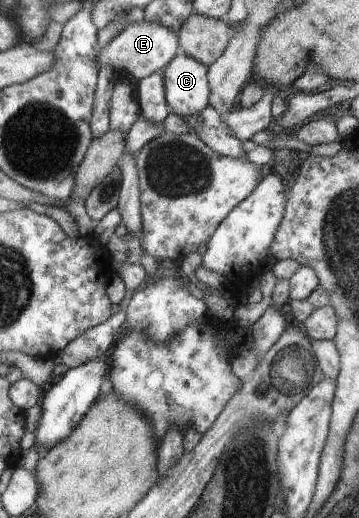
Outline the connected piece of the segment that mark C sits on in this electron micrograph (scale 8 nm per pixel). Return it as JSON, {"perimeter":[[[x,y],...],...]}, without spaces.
{"perimeter":[[[180,51],[165,65],[161,75],[165,99],[175,114],[185,117],[208,107],[211,87],[204,62]]]}

